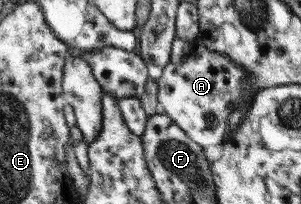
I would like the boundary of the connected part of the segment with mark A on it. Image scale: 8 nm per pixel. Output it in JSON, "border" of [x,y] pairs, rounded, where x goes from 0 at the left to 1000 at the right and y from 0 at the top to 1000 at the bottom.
{"border":[[[581,181],[568,309],[545,338],[525,407],[525,525],[674,716],[698,794],[741,765],[744,696],[764,632],[761,569],[794,520],[847,485],[847,431],[817,338],[774,294],[701,255],[674,211],[615,201]]]}

